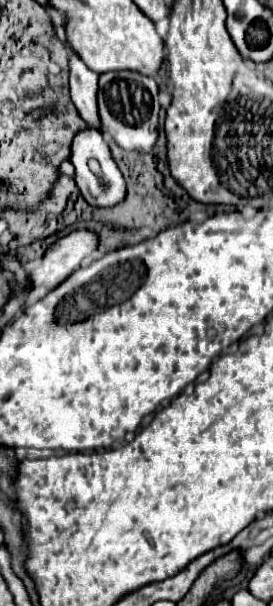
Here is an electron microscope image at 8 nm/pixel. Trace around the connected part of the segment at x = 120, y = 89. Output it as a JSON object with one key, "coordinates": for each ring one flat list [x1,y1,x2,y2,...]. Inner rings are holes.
{"coordinates":[[106,72,100,76,98,82,98,114,100,114,100,130,104,136,110,136,122,150,136,150,136,152,152,152,156,142,158,142,158,112,160,112,160,102,158,102,158,86,154,78,140,76,136,72]]}

